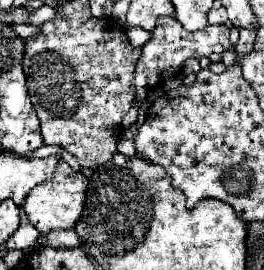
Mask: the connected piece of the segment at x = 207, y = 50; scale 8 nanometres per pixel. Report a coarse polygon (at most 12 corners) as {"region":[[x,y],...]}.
{"region":[[162,16],[136,64],[134,88],[146,92],[176,76],[186,58],[230,48],[230,30],[188,32]]}

